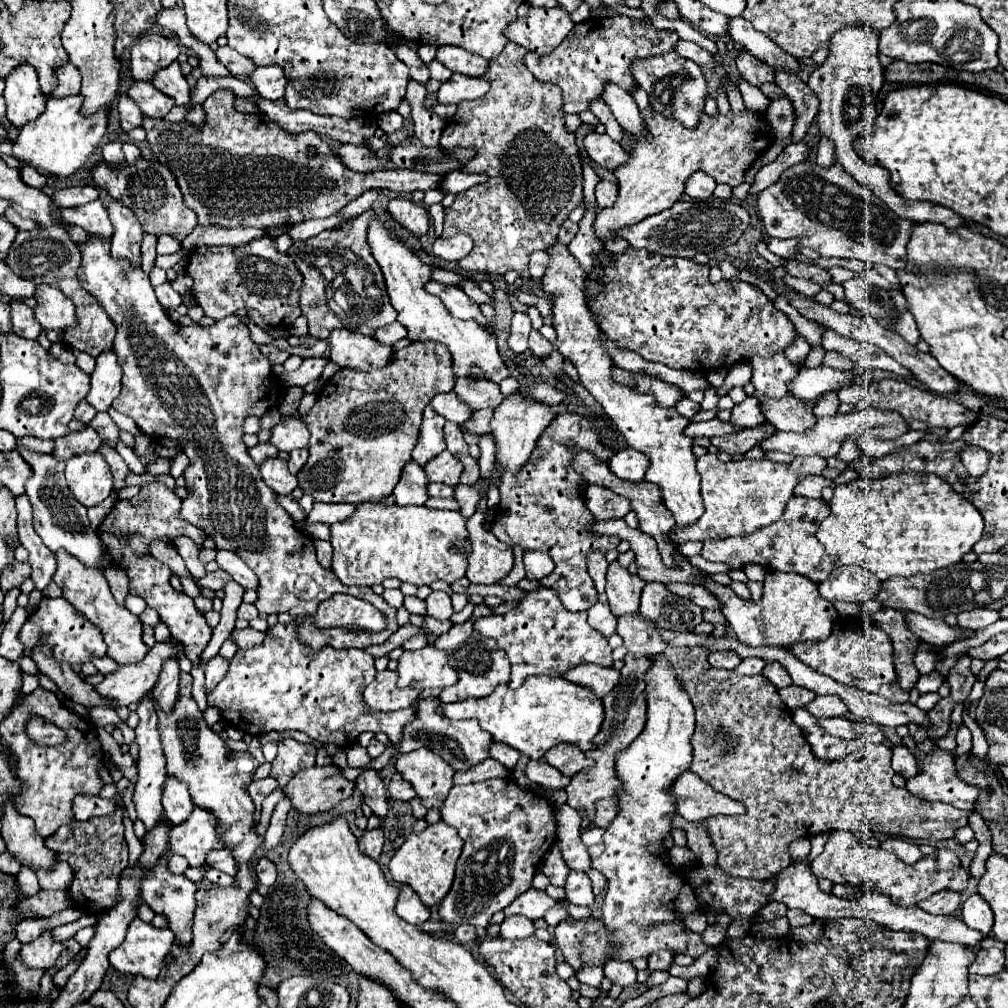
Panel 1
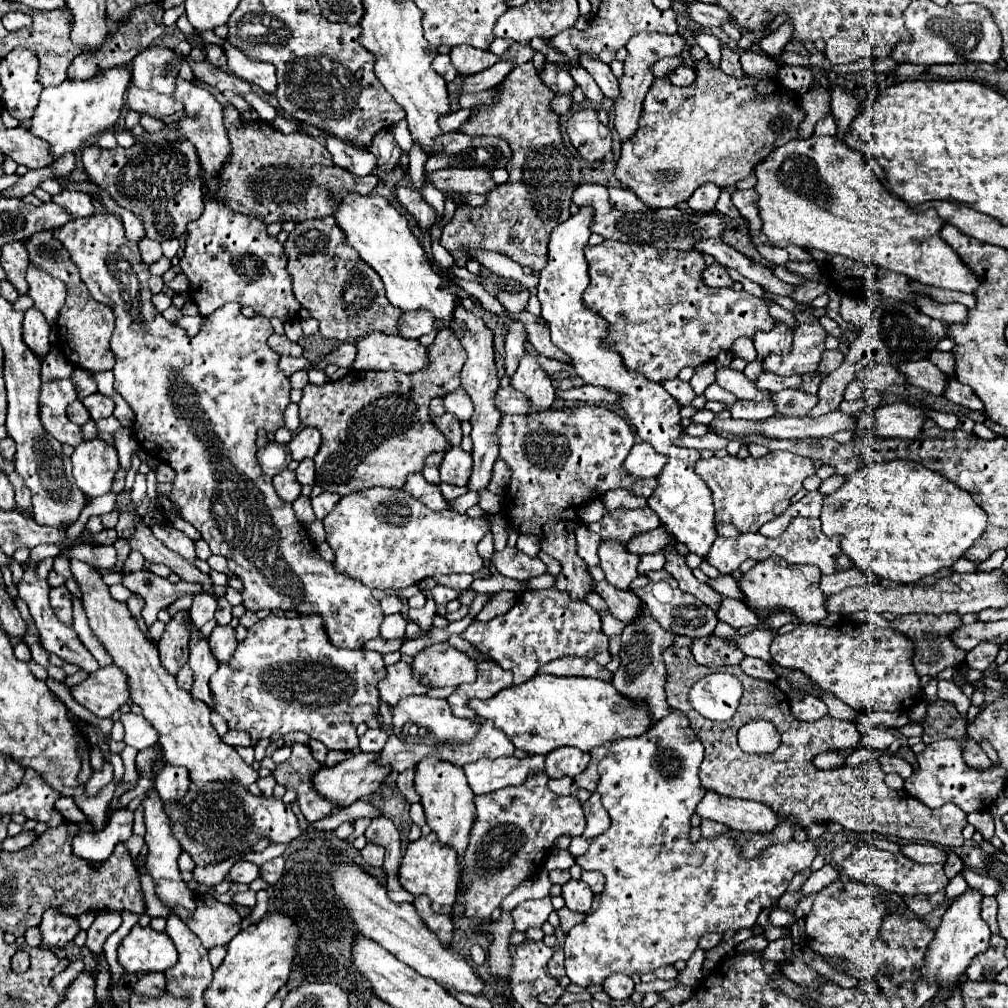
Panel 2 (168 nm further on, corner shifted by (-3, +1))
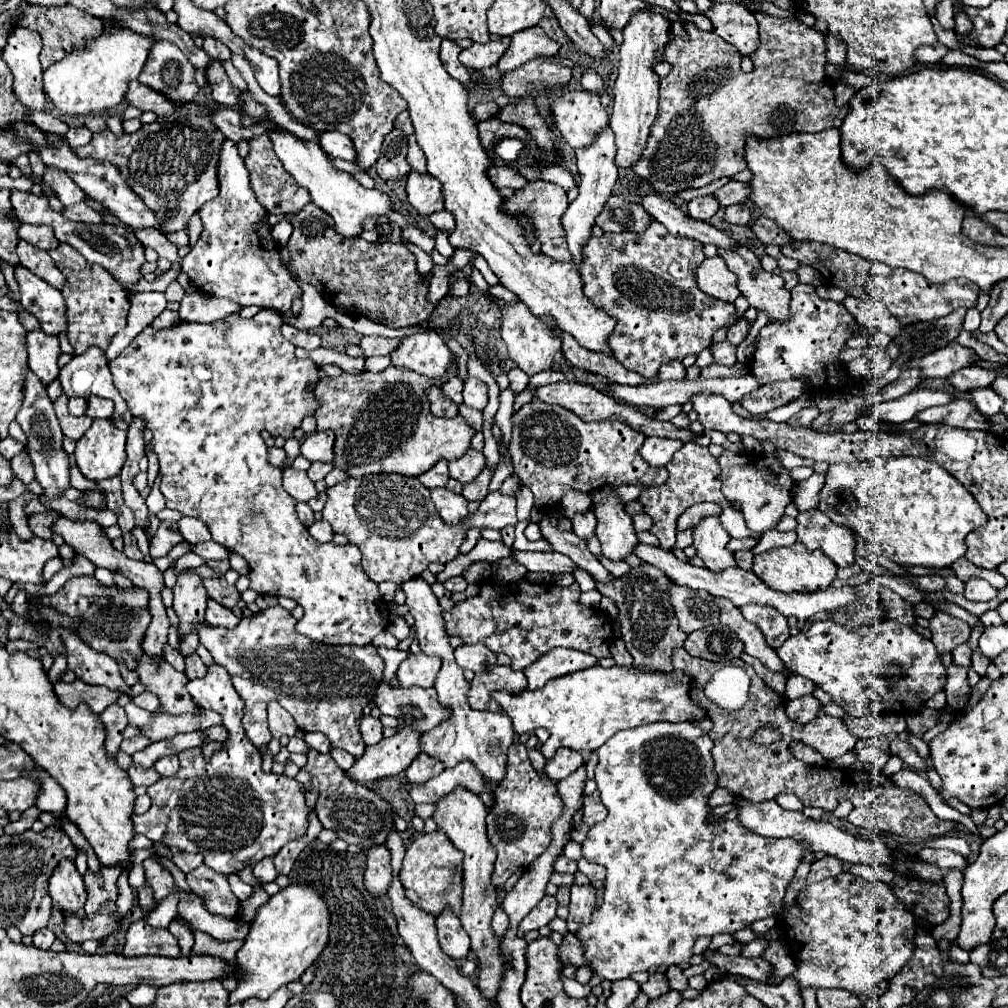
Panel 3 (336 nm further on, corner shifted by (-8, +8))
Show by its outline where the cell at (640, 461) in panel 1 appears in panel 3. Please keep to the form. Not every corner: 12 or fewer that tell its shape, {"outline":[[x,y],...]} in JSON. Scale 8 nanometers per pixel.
{"outline":[[647,438],[641,456],[651,466],[665,466],[679,440]]}

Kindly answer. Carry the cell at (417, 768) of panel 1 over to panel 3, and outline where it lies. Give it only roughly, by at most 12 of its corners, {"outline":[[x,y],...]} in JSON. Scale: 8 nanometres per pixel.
{"outline":[[457,788],[433,814],[465,854],[459,918],[479,962],[483,998],[495,1002],[507,964],[491,928],[497,852],[487,808]]}

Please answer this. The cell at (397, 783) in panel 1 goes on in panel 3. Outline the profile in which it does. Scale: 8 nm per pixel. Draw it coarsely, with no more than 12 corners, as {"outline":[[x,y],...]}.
{"outline":[[421,754],[411,762],[409,782],[423,784],[445,770],[437,758]]}

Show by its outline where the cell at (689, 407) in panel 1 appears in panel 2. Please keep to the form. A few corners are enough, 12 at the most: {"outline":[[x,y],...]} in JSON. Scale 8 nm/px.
{"outline":[[680,379],[664,381],[664,389],[680,405],[690,405],[696,393]]}

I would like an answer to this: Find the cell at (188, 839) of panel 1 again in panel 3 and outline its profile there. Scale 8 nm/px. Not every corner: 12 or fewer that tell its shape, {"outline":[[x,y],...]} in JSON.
{"outline":[[223,666],[189,680],[229,732],[147,788],[135,832],[239,874],[303,836],[297,780],[263,772]]}

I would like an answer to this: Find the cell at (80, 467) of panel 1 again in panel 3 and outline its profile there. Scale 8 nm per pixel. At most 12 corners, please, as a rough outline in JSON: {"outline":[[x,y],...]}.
{"outline":[[93,420],[75,448],[85,478],[119,474],[127,432]]}

